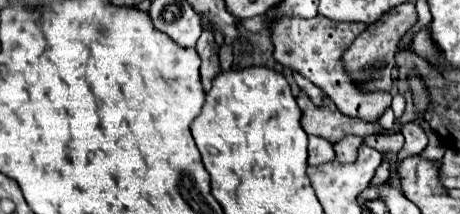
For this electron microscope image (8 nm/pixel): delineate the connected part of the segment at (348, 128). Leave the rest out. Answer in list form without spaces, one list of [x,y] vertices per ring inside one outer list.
[[[300,92],[298,96],[298,106],[302,110],[302,128],[306,134],[312,136],[320,136],[326,138],[328,142],[338,142],[340,138],[344,138],[346,134],[356,134],[360,138],[366,138],[368,134],[380,132],[378,124],[372,122],[364,122],[358,118],[348,118],[344,116],[330,98],[324,96],[324,104],[322,106],[314,106],[312,100]]]

